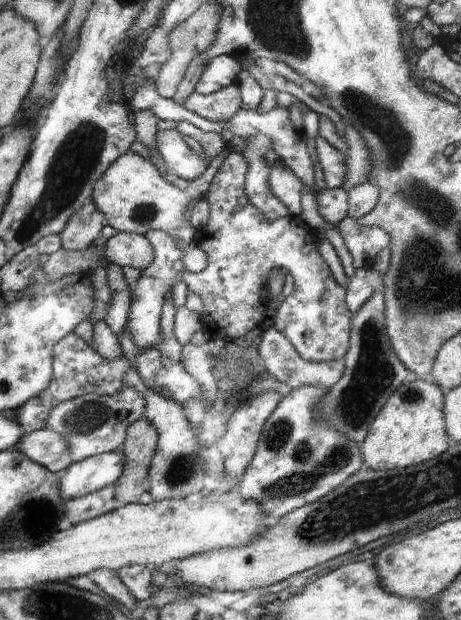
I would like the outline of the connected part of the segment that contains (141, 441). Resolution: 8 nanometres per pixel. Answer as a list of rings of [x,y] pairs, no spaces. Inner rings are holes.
[[[142,417],[140,420],[137,420],[134,424],[129,426],[126,433],[126,440],[123,442],[123,447],[121,448],[121,451],[125,456],[125,468],[123,468],[121,478],[114,483],[115,495],[121,505],[139,503],[141,495],[144,492],[148,492],[148,471],[150,470],[157,446],[157,430],[155,429],[155,426],[147,420],[147,418]]]

